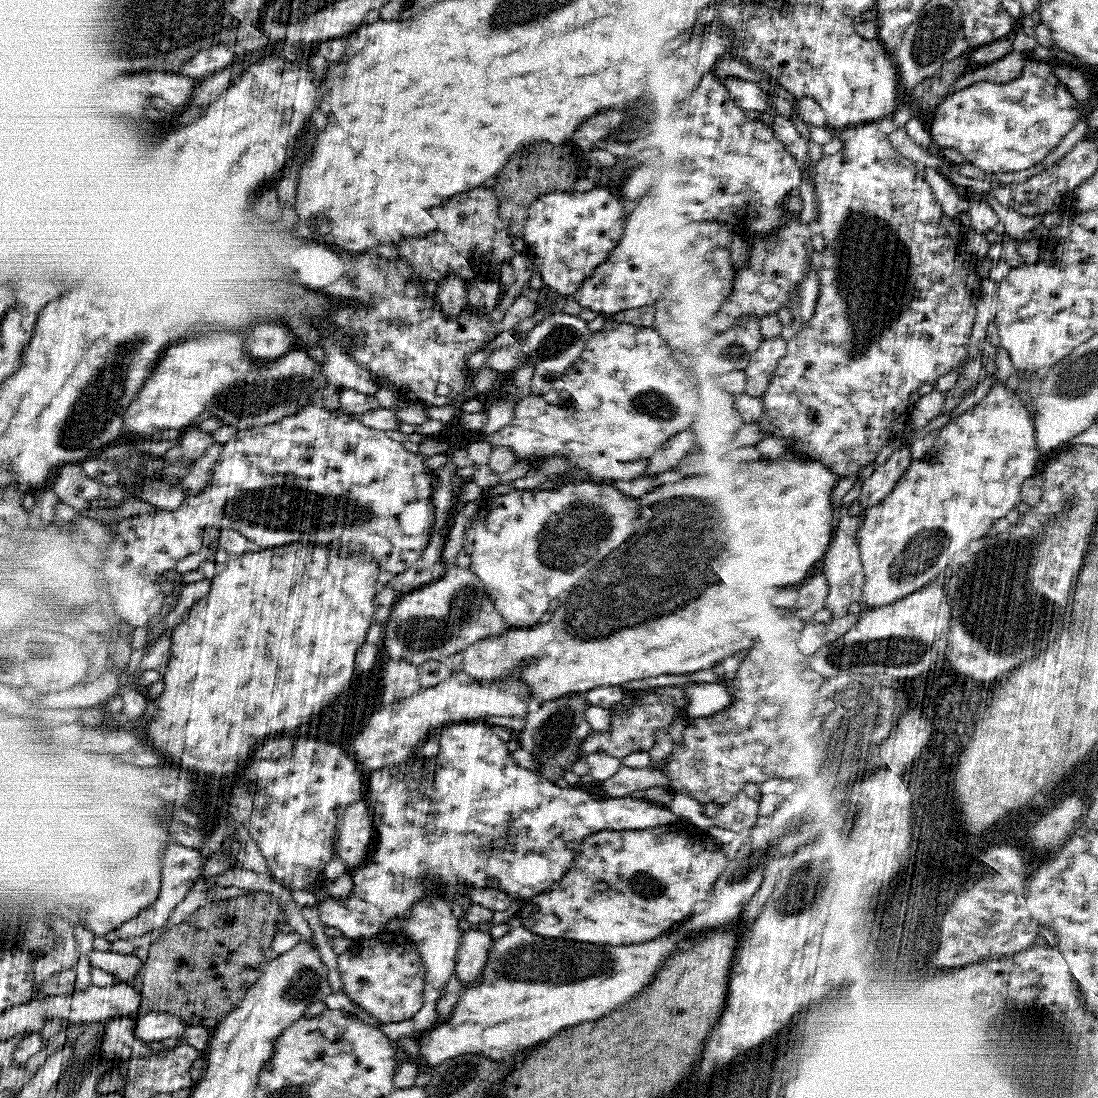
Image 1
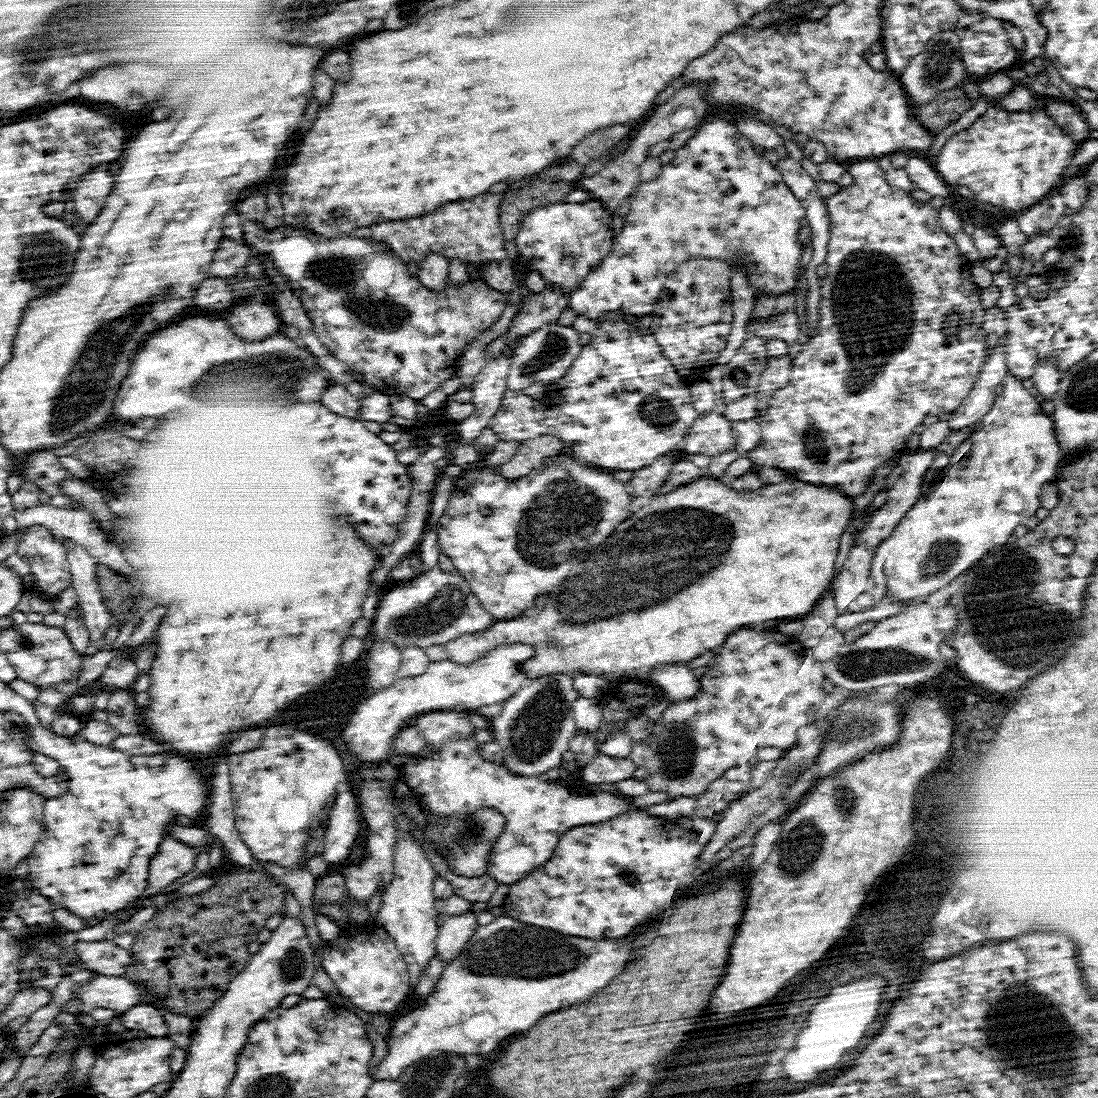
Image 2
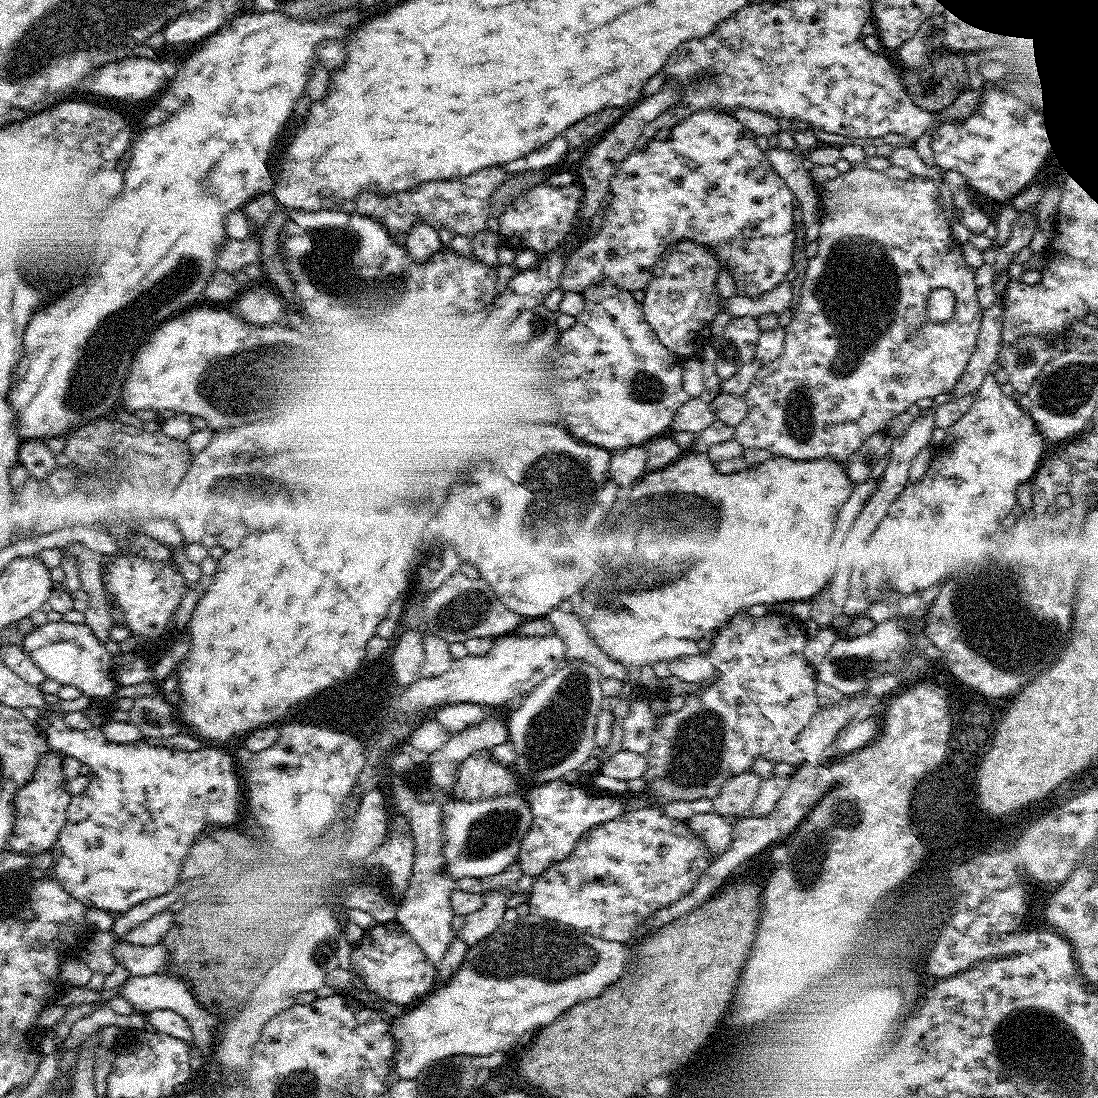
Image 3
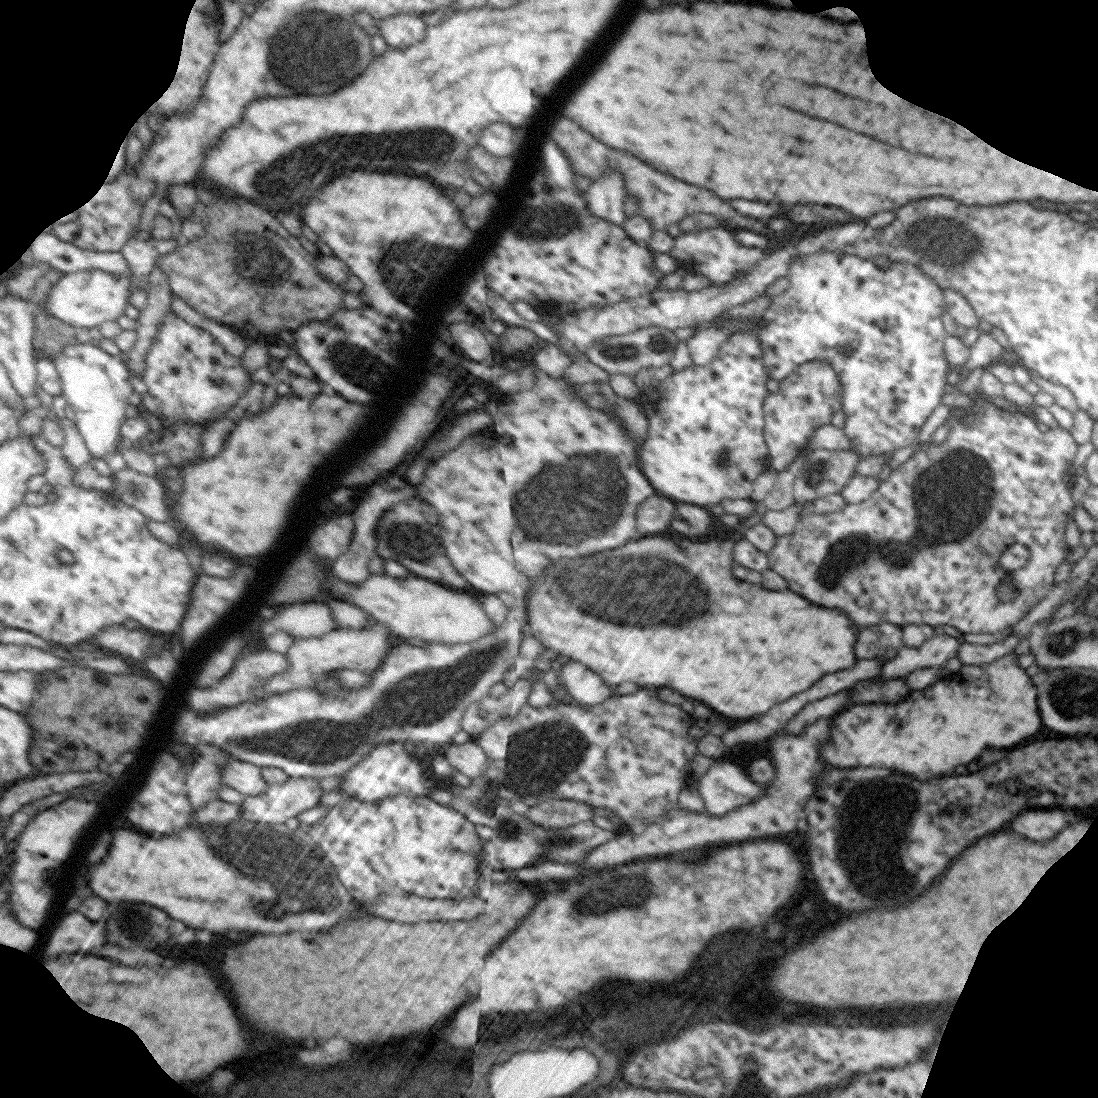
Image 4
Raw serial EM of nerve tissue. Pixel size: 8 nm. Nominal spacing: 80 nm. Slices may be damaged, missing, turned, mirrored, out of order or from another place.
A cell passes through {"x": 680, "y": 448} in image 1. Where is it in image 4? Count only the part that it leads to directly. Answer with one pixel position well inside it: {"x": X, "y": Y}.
{"x": 653, "y": 519}

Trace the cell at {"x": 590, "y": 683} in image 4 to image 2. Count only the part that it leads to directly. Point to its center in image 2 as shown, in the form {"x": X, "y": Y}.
{"x": 677, "y": 680}

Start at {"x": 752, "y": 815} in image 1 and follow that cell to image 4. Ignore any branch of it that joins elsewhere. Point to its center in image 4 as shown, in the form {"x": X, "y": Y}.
{"x": 555, "y": 814}

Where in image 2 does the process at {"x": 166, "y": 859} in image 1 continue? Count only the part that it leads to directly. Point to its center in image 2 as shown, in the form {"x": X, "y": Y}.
{"x": 175, "y": 859}

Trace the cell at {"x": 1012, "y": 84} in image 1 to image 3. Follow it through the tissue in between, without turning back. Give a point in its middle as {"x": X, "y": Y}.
{"x": 1001, "y": 150}

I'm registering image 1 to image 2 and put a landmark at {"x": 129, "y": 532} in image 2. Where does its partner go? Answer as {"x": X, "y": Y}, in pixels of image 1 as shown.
{"x": 146, "y": 541}

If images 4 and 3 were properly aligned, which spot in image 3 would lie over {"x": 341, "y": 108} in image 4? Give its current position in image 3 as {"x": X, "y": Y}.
{"x": 103, "y": 287}

